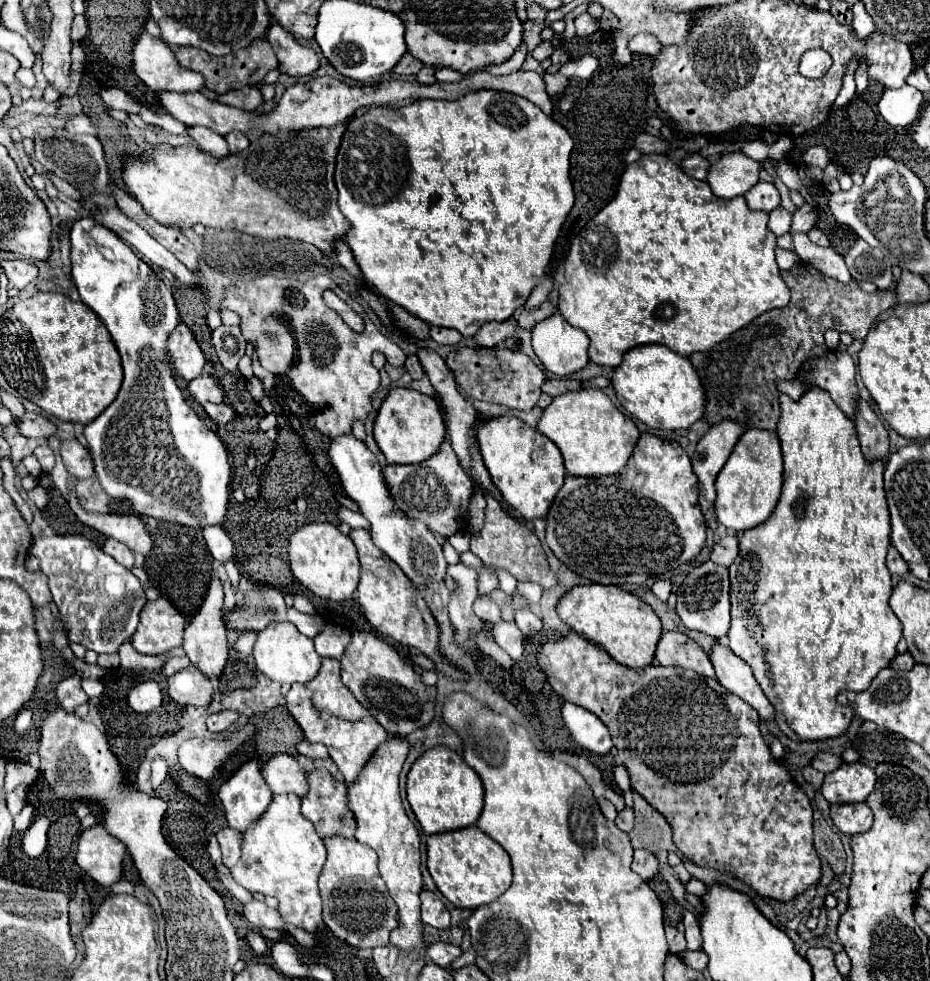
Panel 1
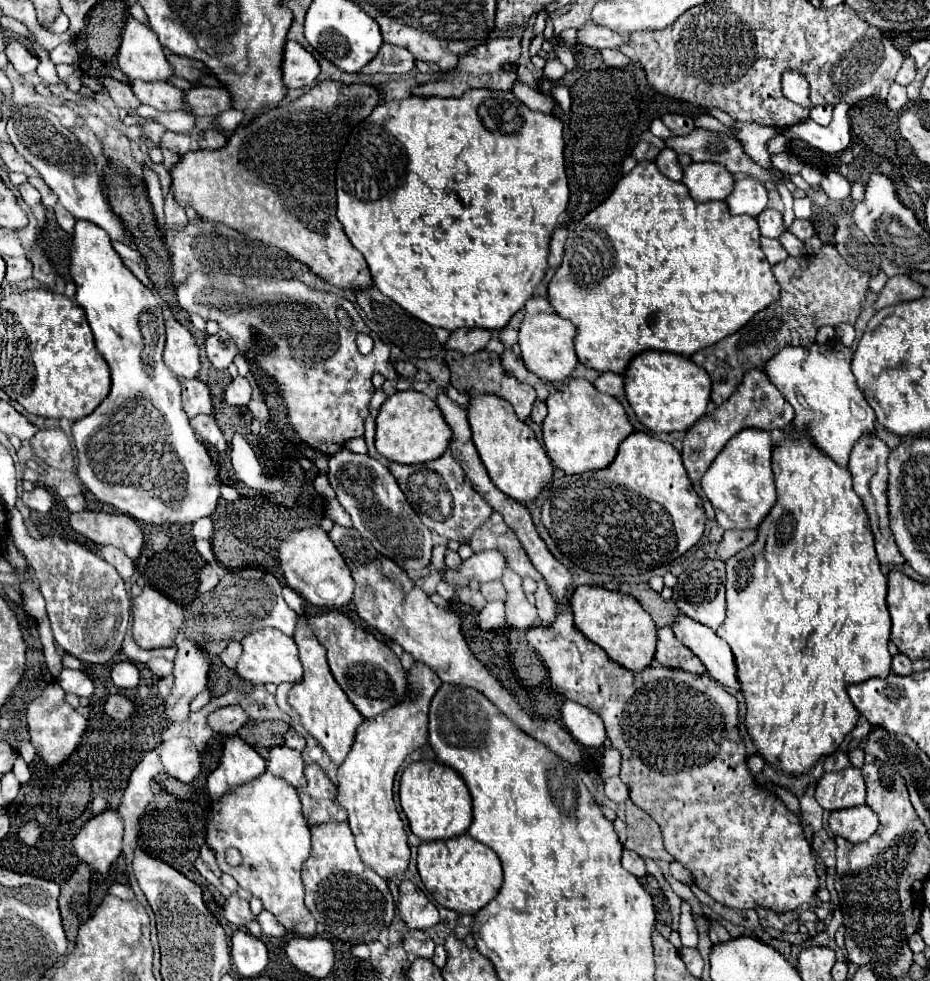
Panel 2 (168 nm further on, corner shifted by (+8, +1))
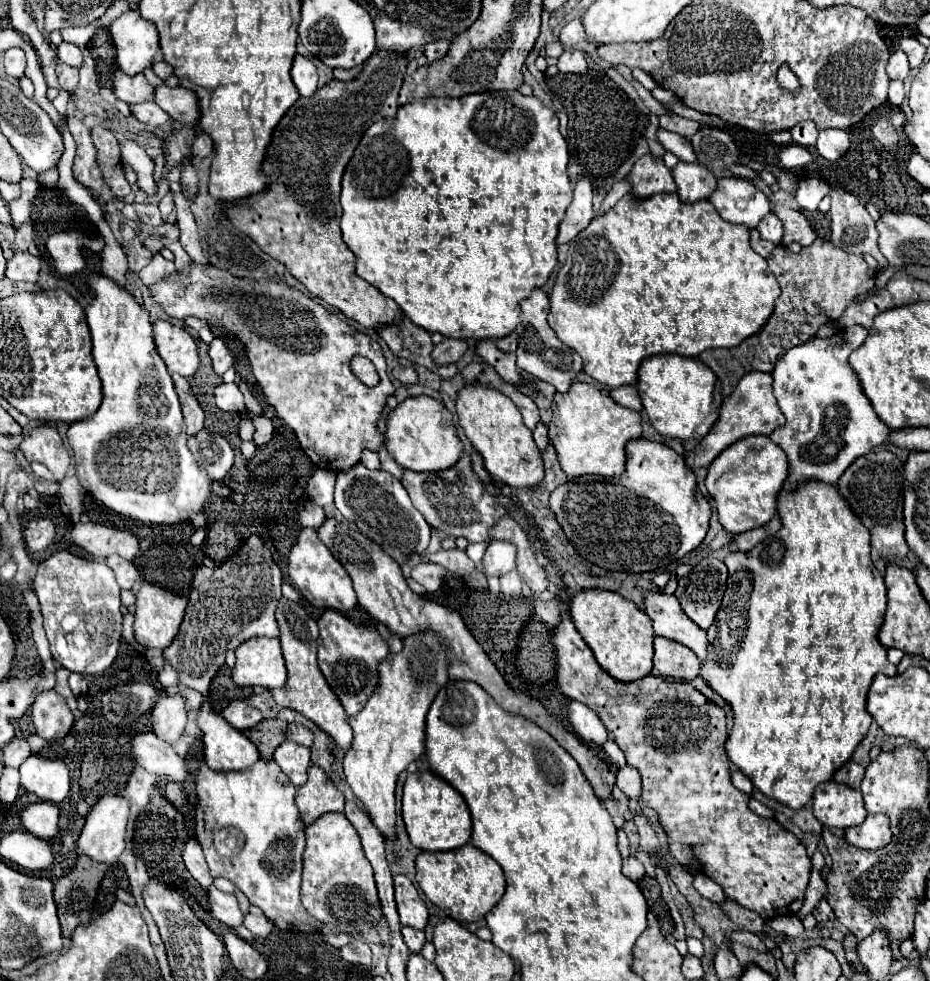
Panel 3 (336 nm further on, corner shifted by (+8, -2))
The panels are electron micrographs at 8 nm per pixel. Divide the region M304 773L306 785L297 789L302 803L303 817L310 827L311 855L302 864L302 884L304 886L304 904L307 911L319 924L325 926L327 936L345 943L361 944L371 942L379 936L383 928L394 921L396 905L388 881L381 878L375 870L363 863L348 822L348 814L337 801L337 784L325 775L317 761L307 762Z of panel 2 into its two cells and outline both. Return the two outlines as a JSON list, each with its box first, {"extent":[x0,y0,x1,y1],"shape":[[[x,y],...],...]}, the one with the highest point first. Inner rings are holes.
[{"extent":[297,761,348,826],"shape":[[[317,761],[307,762],[304,773],[306,785],[297,789],[302,803],[303,817],[315,826],[332,821],[345,822],[348,814],[337,801],[337,784],[325,775]]]},{"extent":[302,821,396,944],"shape":[[[332,821],[310,826],[311,855],[302,864],[302,884],[304,904],[307,911],[319,924],[325,926],[327,936],[345,943],[361,944],[371,942],[379,936],[383,928],[394,921],[396,905],[388,881],[381,878],[375,870],[363,863],[348,822]]]}]

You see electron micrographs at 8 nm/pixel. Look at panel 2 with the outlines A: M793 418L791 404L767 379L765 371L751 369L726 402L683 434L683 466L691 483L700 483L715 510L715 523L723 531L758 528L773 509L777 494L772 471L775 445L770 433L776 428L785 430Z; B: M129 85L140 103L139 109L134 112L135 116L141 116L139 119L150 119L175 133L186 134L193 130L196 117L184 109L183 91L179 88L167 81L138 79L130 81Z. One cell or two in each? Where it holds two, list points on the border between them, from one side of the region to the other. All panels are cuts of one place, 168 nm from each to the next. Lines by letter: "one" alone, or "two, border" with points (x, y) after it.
A: two, border (770, 432), (757, 428), (742, 429), (718, 452), (701, 476), (700, 482)
B: two, border (140, 105), (148, 104), (161, 111), (184, 110)

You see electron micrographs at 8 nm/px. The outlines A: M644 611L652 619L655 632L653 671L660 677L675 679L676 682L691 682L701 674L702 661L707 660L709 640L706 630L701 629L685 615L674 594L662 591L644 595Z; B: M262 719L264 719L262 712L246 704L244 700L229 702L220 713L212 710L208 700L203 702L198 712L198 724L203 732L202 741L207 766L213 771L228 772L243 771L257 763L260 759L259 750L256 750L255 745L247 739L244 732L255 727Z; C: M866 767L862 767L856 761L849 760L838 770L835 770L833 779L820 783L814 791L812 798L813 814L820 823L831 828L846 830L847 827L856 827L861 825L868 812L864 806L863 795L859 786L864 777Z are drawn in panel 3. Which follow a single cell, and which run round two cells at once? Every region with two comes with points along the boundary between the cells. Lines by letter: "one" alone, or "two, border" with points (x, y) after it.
A: two, border (656, 636), (660, 635), (679, 642), (686, 646), (701, 661)
B: two, border (218, 713), (231, 724), (243, 732)
C: two, border (832, 779), (845, 785), (858, 789)

